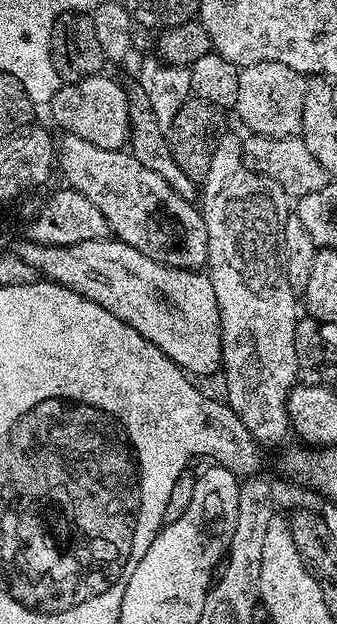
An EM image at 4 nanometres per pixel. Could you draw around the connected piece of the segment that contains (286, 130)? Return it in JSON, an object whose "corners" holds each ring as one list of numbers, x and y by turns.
{"corners":[[256,63,250,67,240,68,239,97,235,114,241,118,241,123,254,135,266,135,272,139,291,139,300,136,303,125,303,101,307,86,306,76,300,75,295,69,279,63]]}

